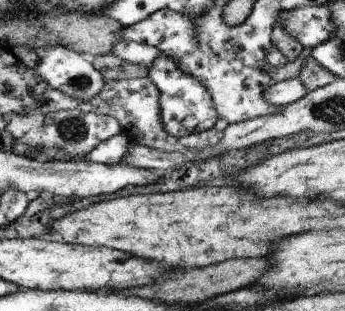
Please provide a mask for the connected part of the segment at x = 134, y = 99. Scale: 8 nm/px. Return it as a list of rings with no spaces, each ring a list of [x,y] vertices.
[[[133,77],[126,80],[104,80],[102,94],[98,94],[90,102],[77,101],[72,99],[64,92],[47,86],[42,95],[42,106],[40,110],[44,114],[56,112],[61,109],[78,108],[82,112],[93,112],[116,118],[122,126],[122,131],[126,133],[130,140],[136,144],[147,146],[156,150],[166,152],[188,152],[188,150],[202,150],[208,146],[214,146],[216,142],[222,140],[223,132],[211,128],[207,131],[197,132],[185,137],[170,136],[163,127],[159,107],[160,91],[158,87],[149,79],[149,77]]]

